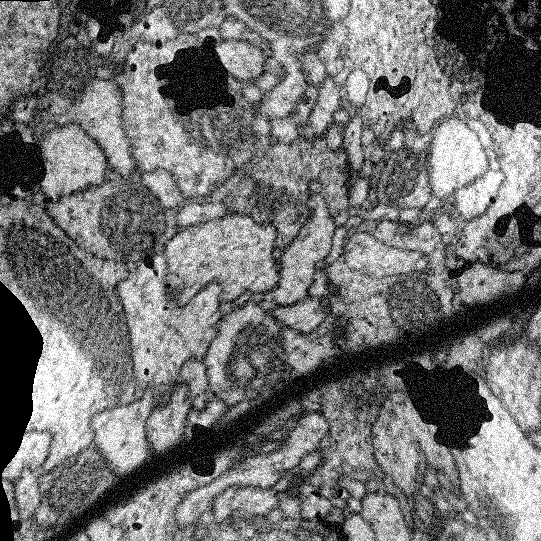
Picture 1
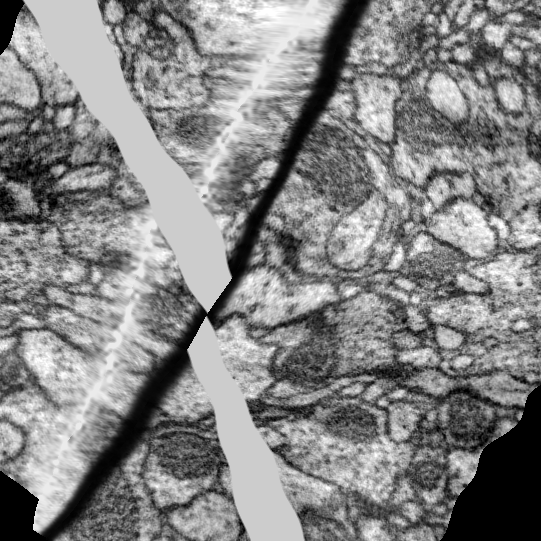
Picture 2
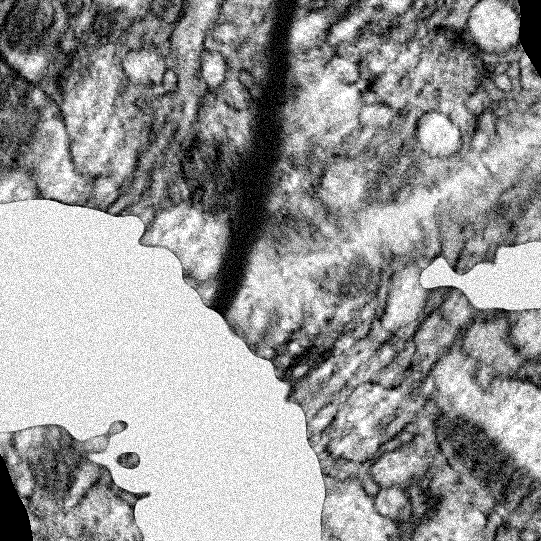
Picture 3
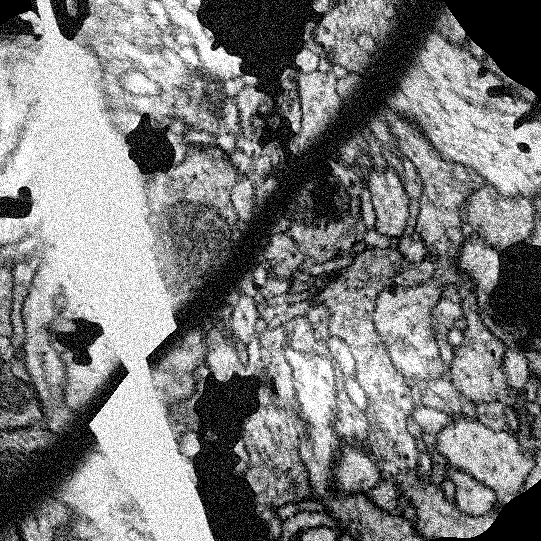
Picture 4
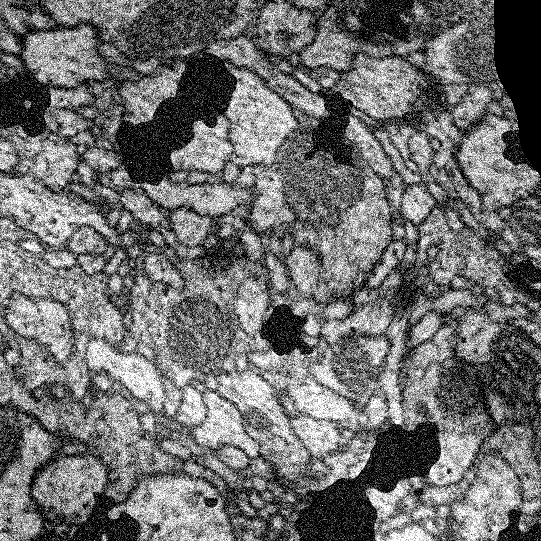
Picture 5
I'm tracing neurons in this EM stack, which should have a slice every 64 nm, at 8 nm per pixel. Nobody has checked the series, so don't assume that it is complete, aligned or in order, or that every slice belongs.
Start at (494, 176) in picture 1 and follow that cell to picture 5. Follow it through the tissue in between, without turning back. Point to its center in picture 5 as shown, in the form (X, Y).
(320, 434)

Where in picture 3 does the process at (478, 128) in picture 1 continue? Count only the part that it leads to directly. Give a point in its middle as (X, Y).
(349, 71)

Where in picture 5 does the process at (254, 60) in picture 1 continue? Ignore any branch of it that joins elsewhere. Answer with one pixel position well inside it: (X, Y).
(421, 153)

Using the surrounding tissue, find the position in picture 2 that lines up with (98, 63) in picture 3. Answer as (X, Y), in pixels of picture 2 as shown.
(390, 465)

